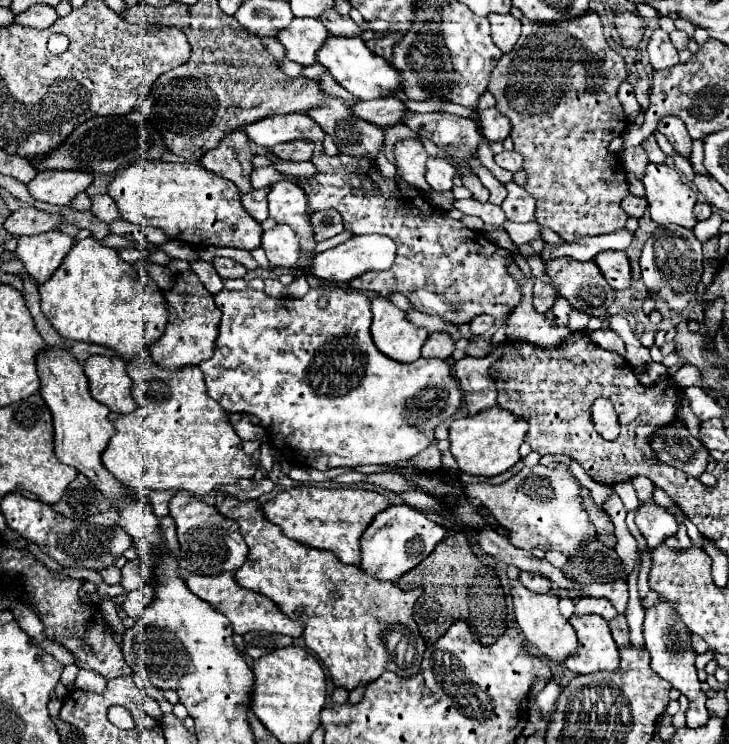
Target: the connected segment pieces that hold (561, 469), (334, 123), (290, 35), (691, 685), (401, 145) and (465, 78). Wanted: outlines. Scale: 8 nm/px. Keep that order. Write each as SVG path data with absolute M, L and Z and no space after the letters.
M561 462L557 464L557 468L549 468L543 464L523 468L499 486L463 484L463 490L467 498L481 500L481 504L497 518L497 522L509 530L511 542L523 550L555 550L565 554L567 558L573 558L583 552L589 540L595 540L595 526L589 520L589 514L583 508L583 500L579 496L581 484Z
M331 98L323 108L313 108L307 114L335 140L341 154L377 158L383 148L383 130L355 118L347 102L341 98Z
M293 18L289 28L277 34L277 40L287 48L289 60L309 66L317 62L315 52L319 52L327 36L329 32L319 18Z
M661 598L651 610L645 612L645 624L643 624L643 636L645 636L645 648L651 656L651 668L667 682L671 682L673 688L677 688L683 696L689 698L689 708L685 712L687 716L687 726L689 728L699 728L707 724L709 720L709 710L705 708L707 694L701 690L701 682L697 678L697 668L695 668L695 650L689 642L689 628L681 620L675 620L677 612L667 604L665 598Z
M401 140L395 144L395 166L399 178L403 178L405 184L419 188L419 192L423 194L431 192L431 186L425 180L427 158L429 156L421 140Z
M453 2L453 4L445 4L443 6L441 32L445 36L443 38L445 40L445 46L451 52L453 68L457 72L457 76L453 80L453 90L451 90L451 96L449 98L455 104L463 104L463 106L475 108L477 106L477 100L479 100L479 94L483 94L487 90L487 82L489 82L491 70L495 68L497 60L501 58L501 50L491 40L489 20L475 16L461 2Z

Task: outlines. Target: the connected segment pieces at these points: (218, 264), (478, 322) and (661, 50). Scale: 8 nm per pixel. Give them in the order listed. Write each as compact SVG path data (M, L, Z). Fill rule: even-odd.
M215 258L213 266L221 278L243 278L247 274L247 268L231 258Z
M481 314L481 316L477 316L475 320L471 320L471 332L473 332L473 336L481 336L481 334L487 332L493 324L495 324L495 320L493 320L491 316Z
M661 28L653 30L649 42L647 42L647 54L649 54L649 62L655 70L663 70L663 68L671 68L675 66L675 62L679 62L677 50L669 40L669 34Z

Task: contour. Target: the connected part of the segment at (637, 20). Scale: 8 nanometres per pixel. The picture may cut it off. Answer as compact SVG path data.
M631 12L619 14L615 18L615 28L617 28L617 32L621 36L621 44L625 48L637 48L637 44L643 38L643 32L645 32L643 18L637 14L631 14Z

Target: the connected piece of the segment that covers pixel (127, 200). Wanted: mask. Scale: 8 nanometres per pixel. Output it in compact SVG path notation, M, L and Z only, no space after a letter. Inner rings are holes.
M135 162L115 174L109 184L109 194L117 202L123 220L161 228L169 238L185 244L197 248L229 246L241 250L255 250L261 246L263 228L241 206L239 188L235 188L231 180L223 180L221 176L207 172L201 164Z

